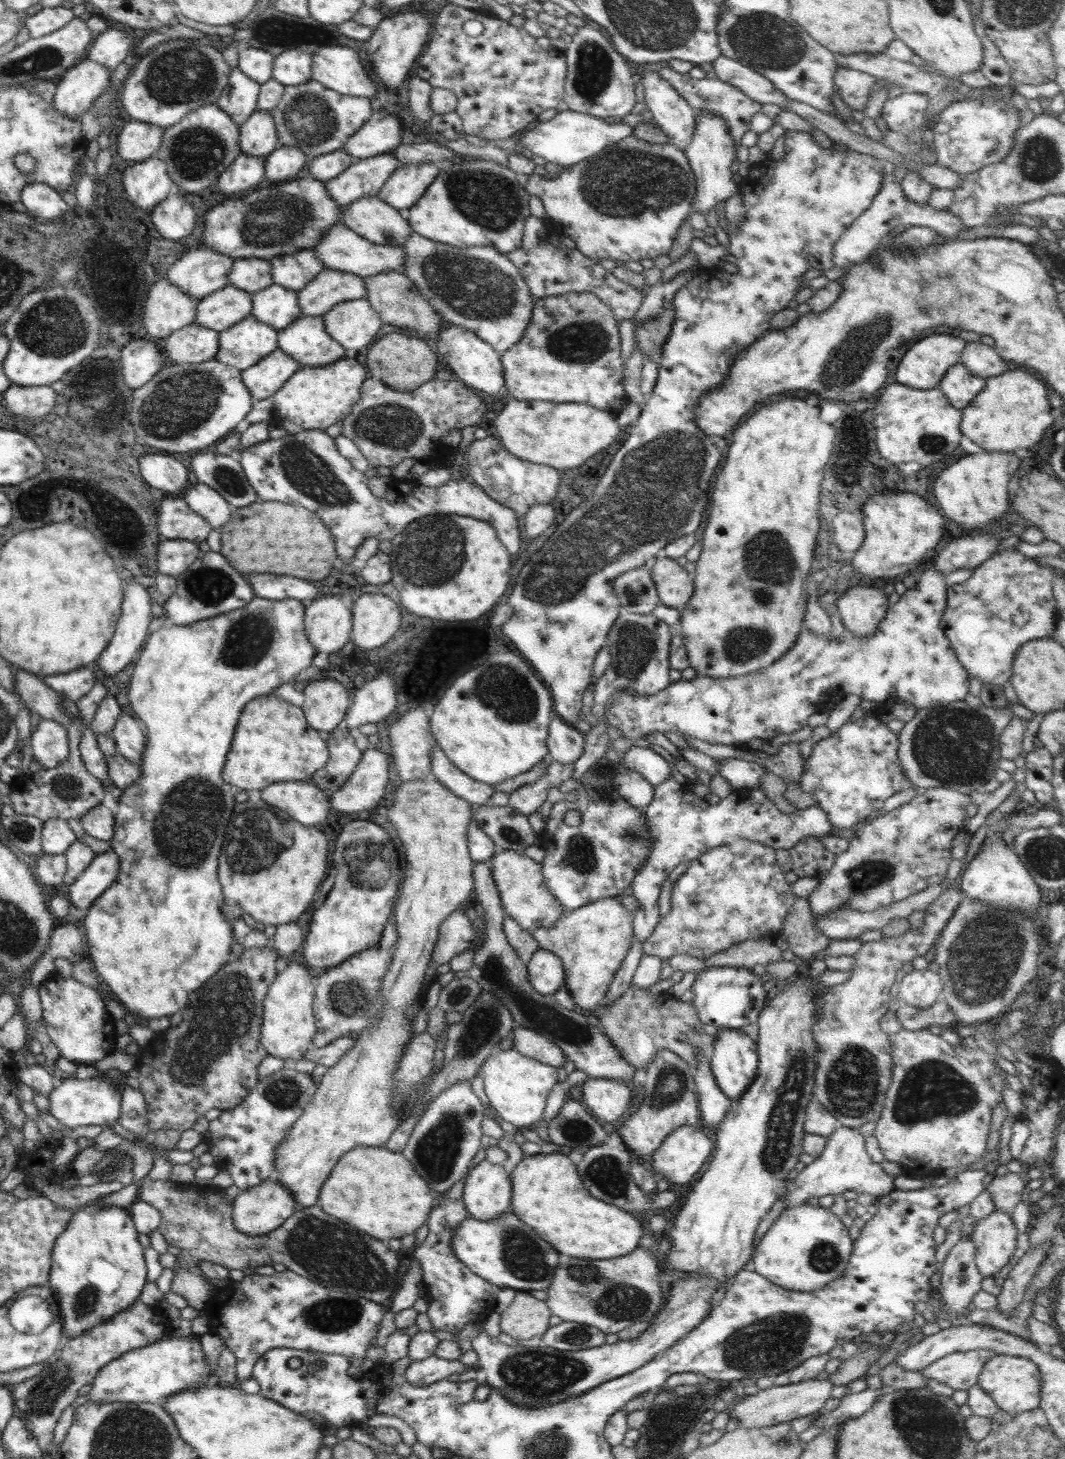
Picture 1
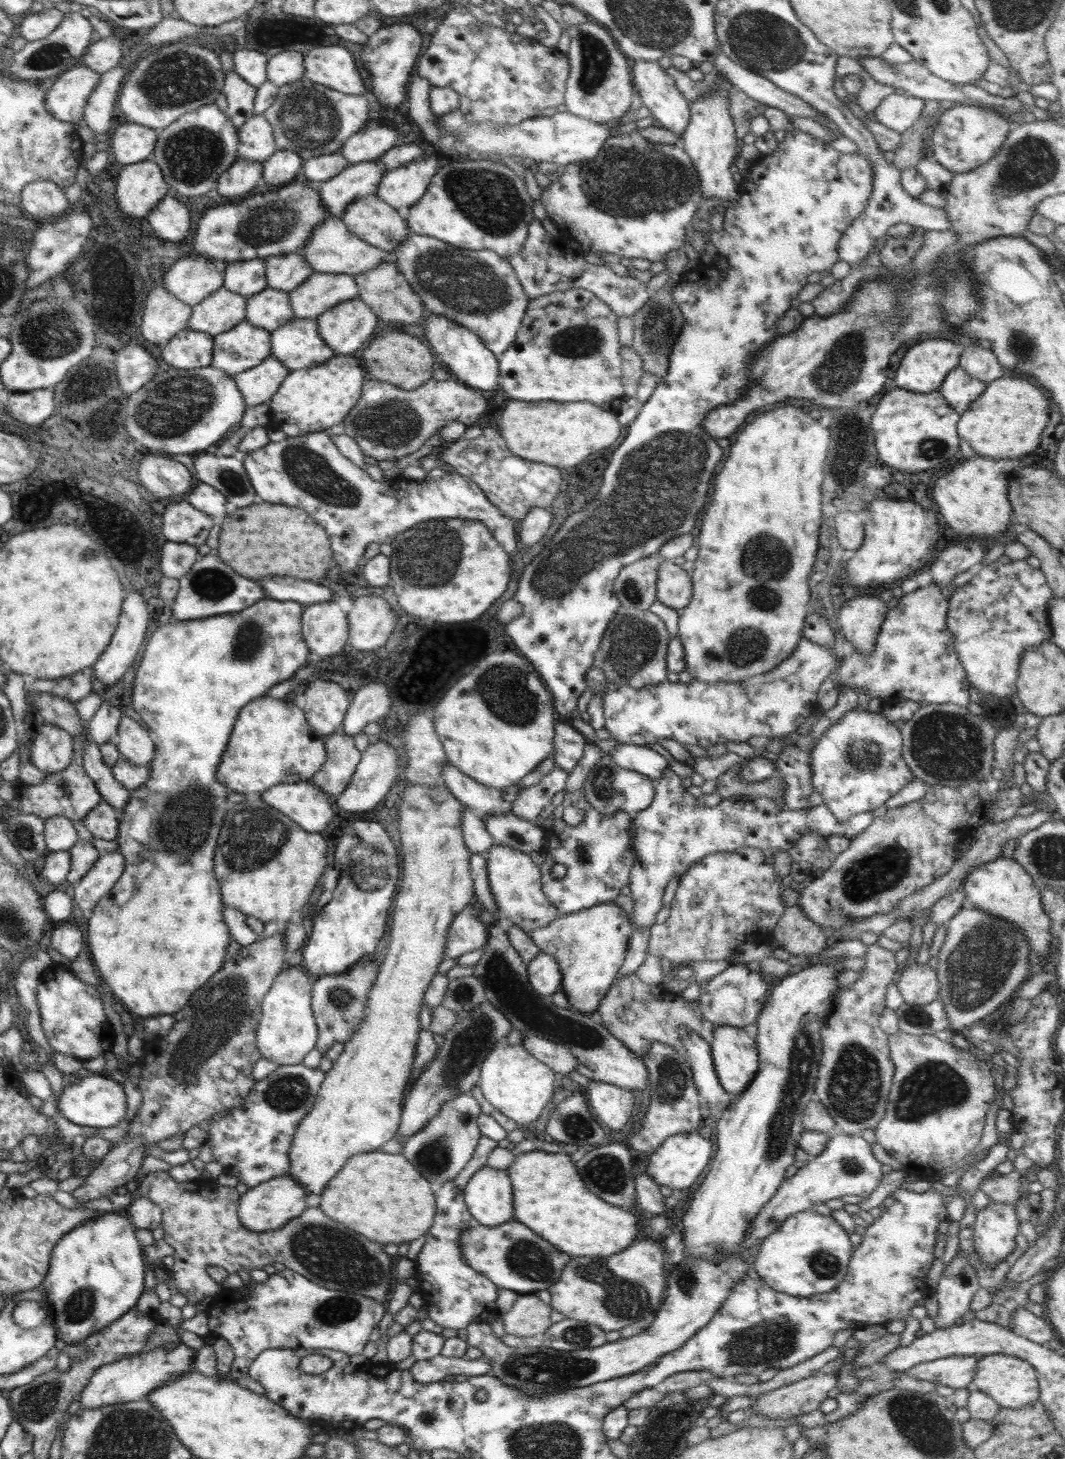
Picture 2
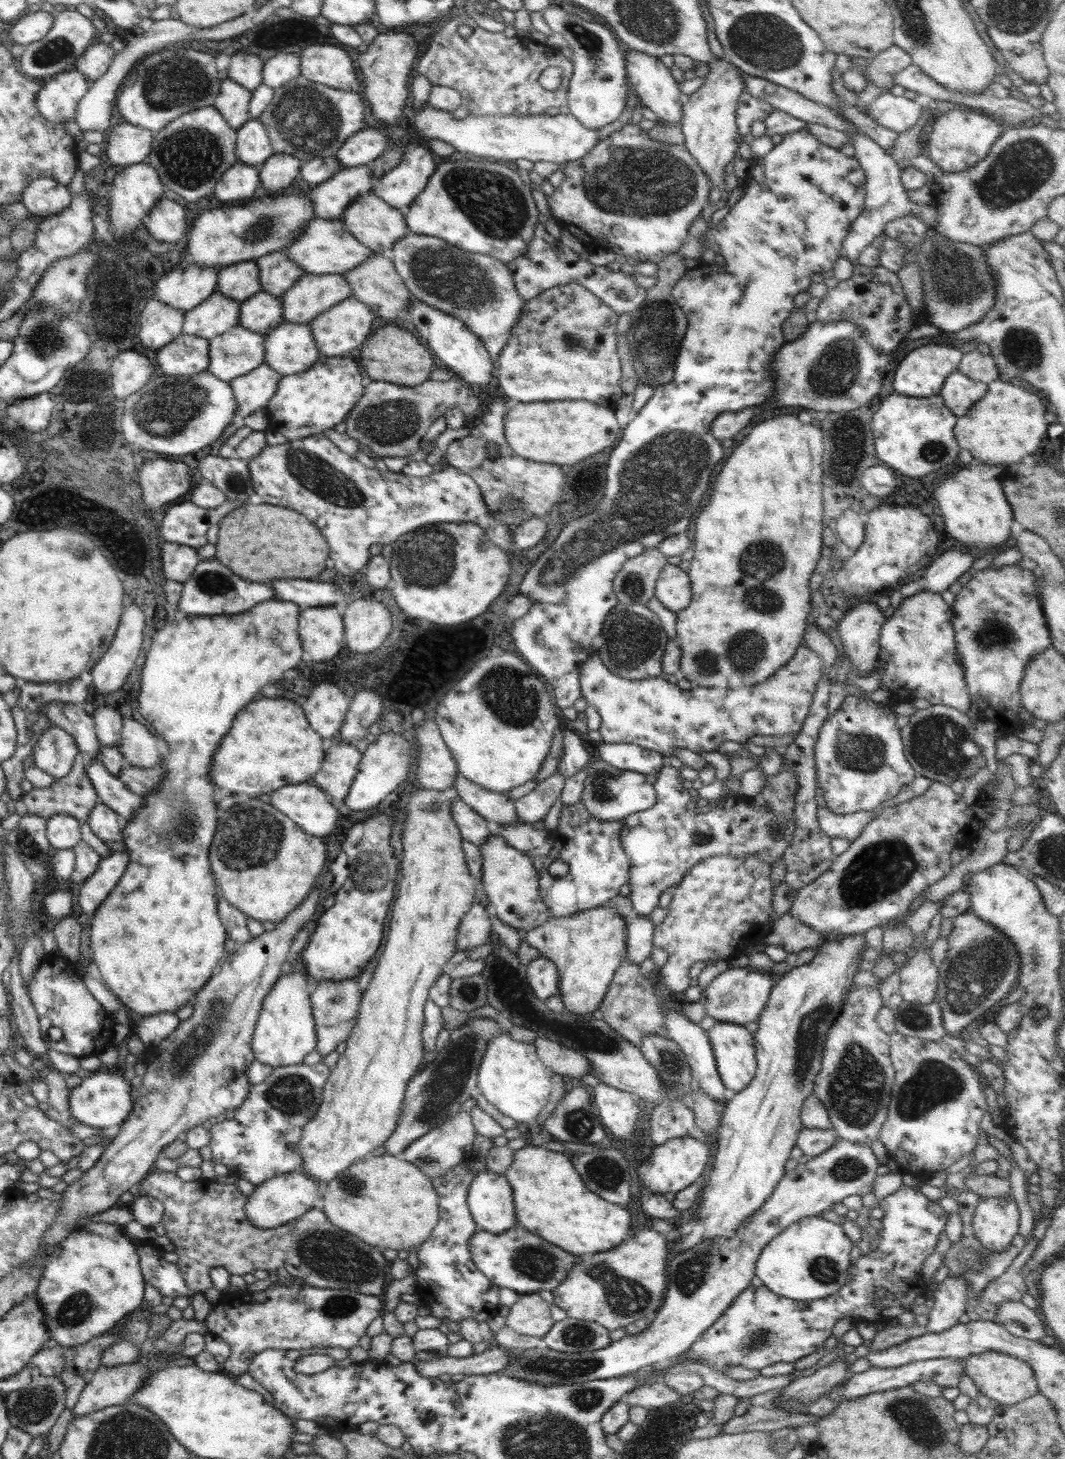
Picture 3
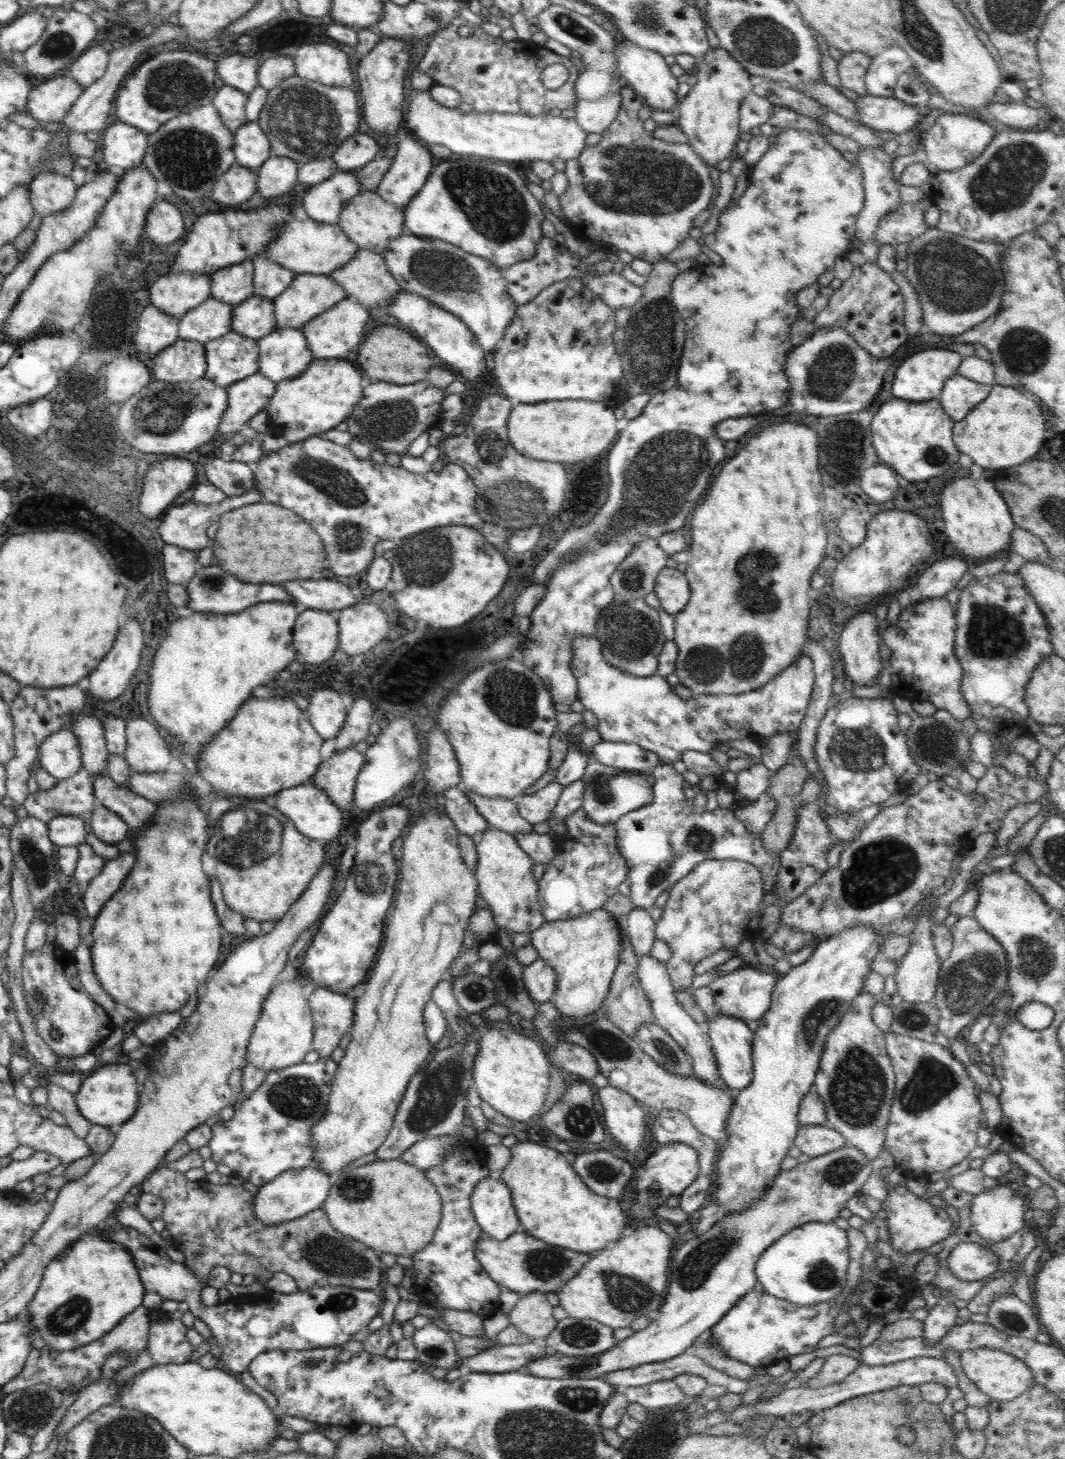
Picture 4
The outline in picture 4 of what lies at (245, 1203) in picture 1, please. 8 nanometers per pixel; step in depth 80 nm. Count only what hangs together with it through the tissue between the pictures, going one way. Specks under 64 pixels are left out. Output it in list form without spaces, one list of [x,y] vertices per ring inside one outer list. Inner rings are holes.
[[[313,1165],[282,1173],[259,1187],[258,1193],[252,1199],[255,1217],[266,1226],[300,1218],[321,1208],[331,1186],[329,1175]]]

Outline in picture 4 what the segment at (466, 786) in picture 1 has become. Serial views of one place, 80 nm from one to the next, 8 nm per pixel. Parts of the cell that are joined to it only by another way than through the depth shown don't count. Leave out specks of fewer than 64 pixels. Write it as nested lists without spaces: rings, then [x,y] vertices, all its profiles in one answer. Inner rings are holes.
[[[463,788],[467,794],[470,803],[476,807],[476,810],[486,820],[490,828],[496,828],[516,836],[516,834],[530,834],[534,832],[532,824],[528,823],[517,811],[515,800],[506,798],[488,798],[474,794]]]

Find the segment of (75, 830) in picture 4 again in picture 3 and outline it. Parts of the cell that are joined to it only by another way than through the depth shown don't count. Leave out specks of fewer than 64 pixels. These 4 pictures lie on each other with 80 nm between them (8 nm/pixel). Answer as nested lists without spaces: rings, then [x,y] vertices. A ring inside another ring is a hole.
[[[56,814],[47,820],[46,837],[55,850],[71,849],[82,841],[80,822],[66,814]]]

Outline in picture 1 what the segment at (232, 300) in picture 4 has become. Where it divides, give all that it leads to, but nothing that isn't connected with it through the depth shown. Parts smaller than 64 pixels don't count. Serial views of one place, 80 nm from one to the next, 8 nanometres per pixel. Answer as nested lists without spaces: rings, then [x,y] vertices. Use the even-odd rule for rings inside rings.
[[[237,258],[234,259],[232,269],[228,274],[228,285],[244,290],[248,294],[265,290],[272,282],[272,263],[263,258]]]

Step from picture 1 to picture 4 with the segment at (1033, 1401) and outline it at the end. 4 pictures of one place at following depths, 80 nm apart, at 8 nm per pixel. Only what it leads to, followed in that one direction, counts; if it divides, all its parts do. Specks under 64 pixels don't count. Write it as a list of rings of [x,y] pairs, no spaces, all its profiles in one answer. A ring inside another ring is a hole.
[[[978,1348],[976,1350],[965,1350],[960,1353],[959,1358],[964,1374],[992,1400],[1014,1400],[1036,1384],[1035,1377],[1025,1362],[1018,1360],[1006,1351]]]

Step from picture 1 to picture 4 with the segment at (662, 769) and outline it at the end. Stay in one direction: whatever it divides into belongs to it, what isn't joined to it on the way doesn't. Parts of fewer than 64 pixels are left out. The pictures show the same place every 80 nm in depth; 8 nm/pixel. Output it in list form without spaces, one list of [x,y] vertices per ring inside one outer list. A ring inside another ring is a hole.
[[[601,741],[593,746],[593,758],[604,766],[644,774],[659,764],[658,756],[627,742]]]

